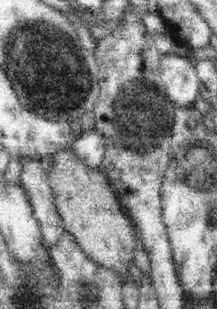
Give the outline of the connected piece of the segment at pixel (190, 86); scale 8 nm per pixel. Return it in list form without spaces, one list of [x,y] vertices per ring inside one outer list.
[[[174,53],[163,54],[159,62],[161,81],[165,93],[175,109],[191,109],[199,95],[199,78],[196,68],[187,58]]]

